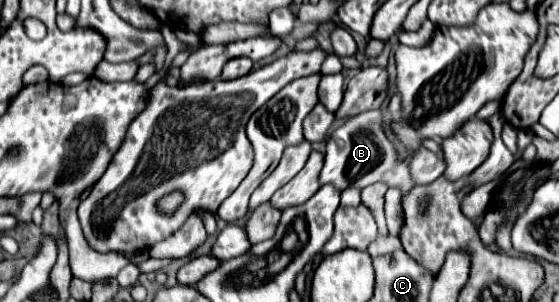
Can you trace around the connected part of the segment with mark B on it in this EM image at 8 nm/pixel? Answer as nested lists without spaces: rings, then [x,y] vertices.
[[[379,110],[349,118],[329,134],[325,148],[325,166],[319,174],[319,184],[331,184],[337,190],[345,190],[349,186],[365,188],[373,182],[385,182],[387,186],[401,188],[403,196],[407,196],[415,188],[415,182],[409,176],[409,166],[405,164],[403,156],[399,156],[397,146],[387,140],[383,132]]]

